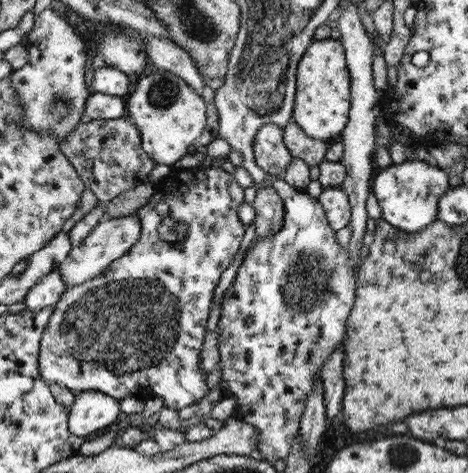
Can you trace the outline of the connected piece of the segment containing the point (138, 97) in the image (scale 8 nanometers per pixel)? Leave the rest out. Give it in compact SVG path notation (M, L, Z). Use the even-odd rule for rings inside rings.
M155 69L150 76L140 78L134 92L128 98L130 116L128 117L140 131L141 147L157 164L171 165L188 154L188 146L194 140L201 138L201 134L208 126L208 105L200 93L177 73Z

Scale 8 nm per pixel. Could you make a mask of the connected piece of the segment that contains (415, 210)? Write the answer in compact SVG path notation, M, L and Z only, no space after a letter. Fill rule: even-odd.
M406 160L376 172L372 192L382 209L381 219L403 231L418 232L438 218L438 201L448 190L448 184L448 176L440 167L428 166L426 161Z

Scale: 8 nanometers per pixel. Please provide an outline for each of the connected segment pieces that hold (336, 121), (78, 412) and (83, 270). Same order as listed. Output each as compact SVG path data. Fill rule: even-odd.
M339 39L314 40L297 68L295 123L309 137L326 141L340 135L348 122L348 108L352 108L352 74Z
M98 390L77 393L68 409L70 431L80 437L100 432L120 416L118 399Z
M138 214L124 216L123 218L111 219L99 222L78 248L72 248L70 253L56 269L59 269L62 280L69 286L81 285L87 280L102 275L110 268L115 260L127 255L142 238L141 220Z

